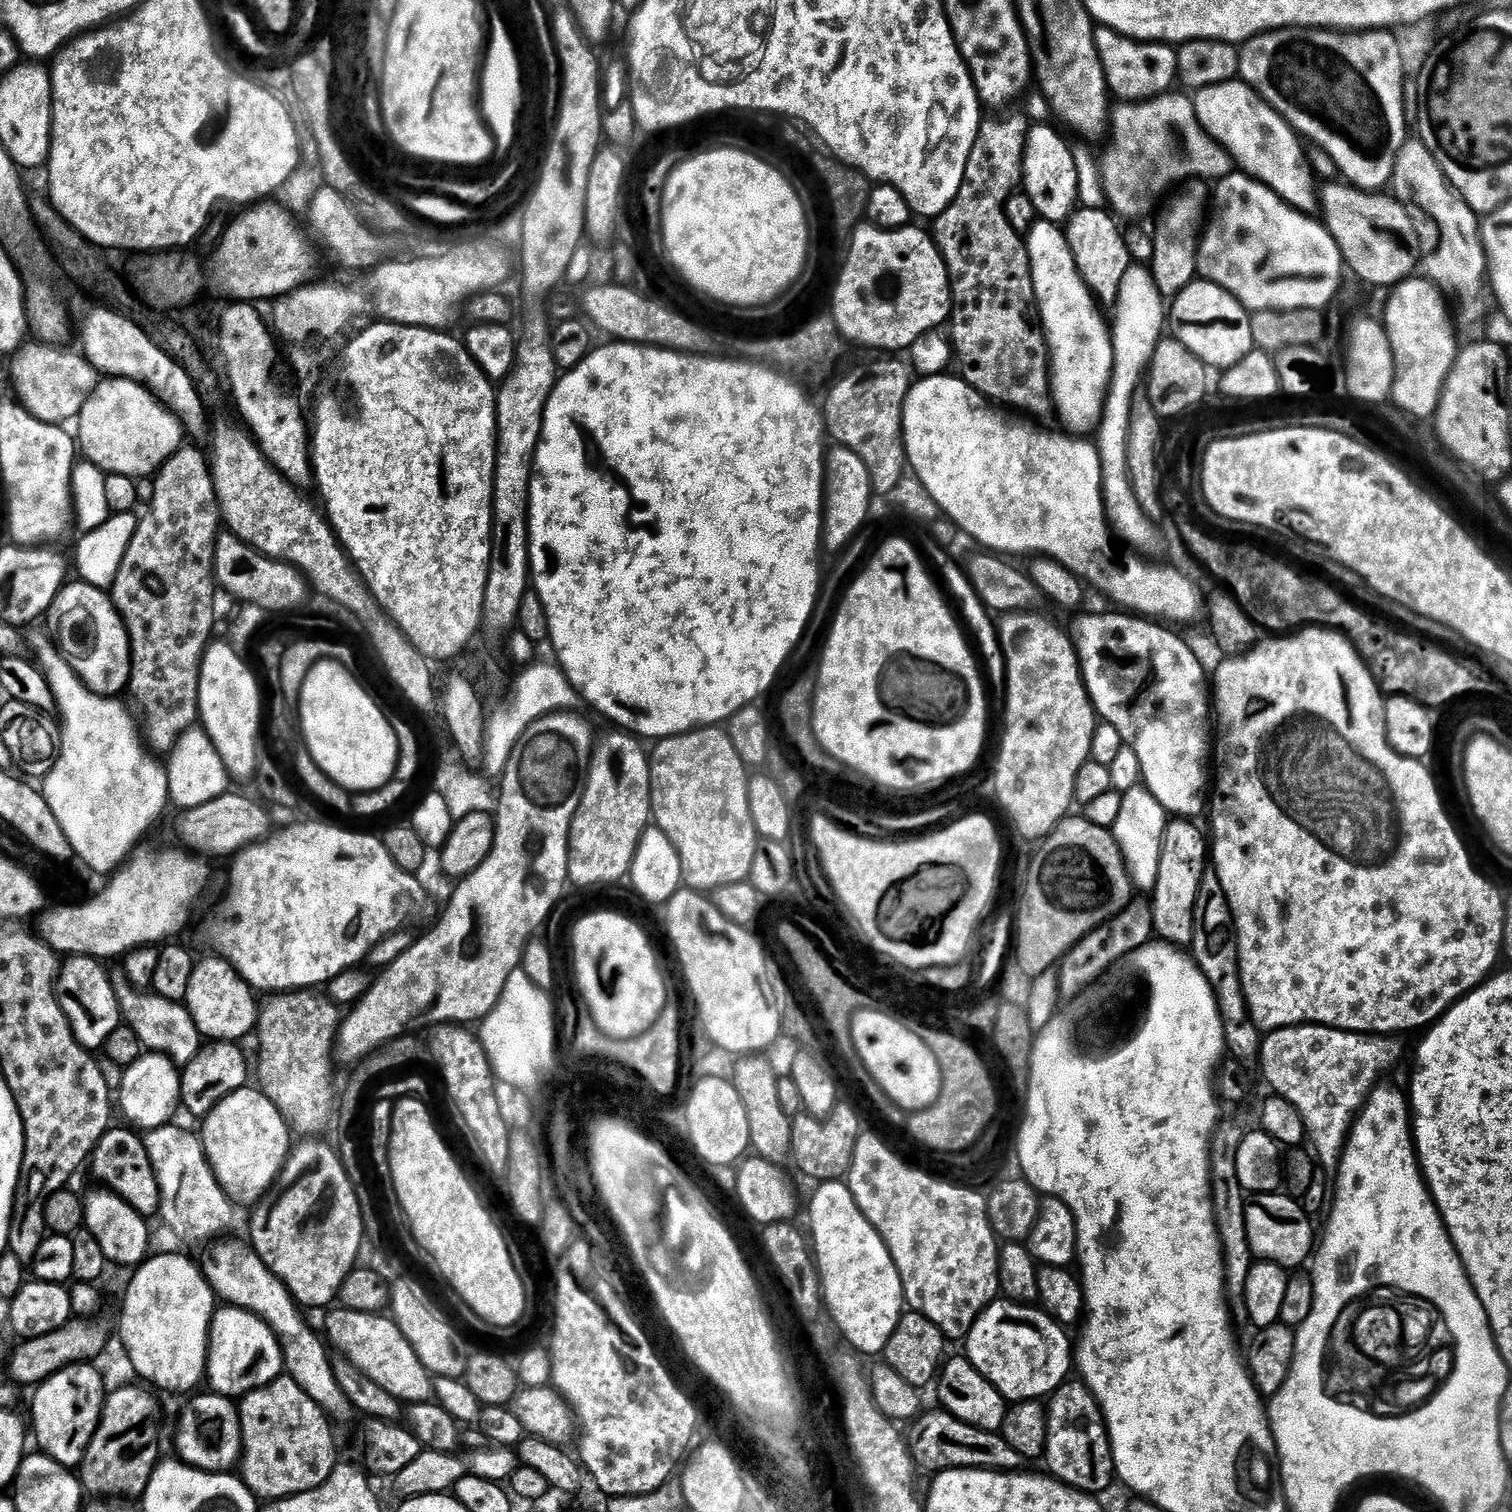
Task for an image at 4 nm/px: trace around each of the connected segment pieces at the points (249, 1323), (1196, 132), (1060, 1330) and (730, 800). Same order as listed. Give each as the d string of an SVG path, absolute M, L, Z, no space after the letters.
M217 1307L212 1315L212 1329L208 1331L206 1373L207 1383L212 1383L213 1393L238 1398L253 1388L261 1388L263 1384L277 1380L284 1371L284 1352L270 1325L245 1308Z
M1176 90L1162 92L1158 96L1150 96L1146 100L1120 102L1111 109L1108 128L1108 145L1104 153L1099 153L1098 167L1100 170L1100 186L1104 189L1107 207L1113 213L1125 216L1128 222L1136 222L1152 208L1152 203L1167 190L1171 184L1181 182L1203 181L1212 182L1217 178L1229 175L1233 171L1234 161L1225 152L1221 144L1216 143L1201 128L1196 117L1196 105L1193 97L1179 96Z
M996 1298L988 1307L981 1310L976 1321L968 1329L968 1335L963 1341L963 1351L970 1363L1003 1394L1005 1401L1039 1401L1051 1396L1059 1384L1069 1379L1071 1372L1068 1371L1071 1368L1073 1371L1074 1344L1073 1341L1072 1344L1068 1341L1068 1336L1064 1332L1067 1331L1039 1307L1017 1304L1007 1298Z
M720 726L695 728L681 736L666 736L655 741L650 752L652 770L652 814L655 827L670 838L680 859L683 883L692 890L713 890L739 881L750 860L748 835L753 835L752 815L748 806L750 772L744 769L745 757L740 755L731 736Z

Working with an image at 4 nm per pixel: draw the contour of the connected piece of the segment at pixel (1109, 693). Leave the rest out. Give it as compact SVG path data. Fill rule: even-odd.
M1108 610L1112 612L1096 612L1093 616L1084 616L1076 624L1074 631L1074 643L1076 653L1080 659L1080 673L1084 675L1084 685L1092 705L1096 708L1096 715L1105 725L1113 727L1121 734L1136 732L1134 747L1137 752L1138 766L1140 767L1140 779L1148 792L1160 803L1168 814L1176 818L1196 818L1200 811L1206 808L1206 789L1210 784L1210 696L1206 691L1206 672L1200 665L1200 660L1175 636L1173 629L1161 626L1159 623L1143 619L1139 616L1125 614L1120 610Z

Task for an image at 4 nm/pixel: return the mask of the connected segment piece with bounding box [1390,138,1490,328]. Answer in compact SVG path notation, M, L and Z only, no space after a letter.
M1419 138L1404 141L1402 150L1396 155L1390 188L1401 201L1412 200L1413 209L1416 207L1432 219L1436 227L1436 249L1426 253L1424 260L1422 256L1423 275L1450 301L1459 327L1460 324L1464 328L1478 327L1488 316L1488 300L1490 304L1487 254L1478 231L1478 213L1453 190L1442 166L1438 166L1434 154L1430 154Z

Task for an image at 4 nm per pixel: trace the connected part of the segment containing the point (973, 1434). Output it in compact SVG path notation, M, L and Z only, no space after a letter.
M943 1410L936 1412L925 1411L911 1425L910 1451L913 1461L921 1469L943 1470L945 1468L986 1468L989 1472L1015 1473L1023 1464L1025 1457L1019 1456L1010 1445L1005 1442L999 1432L978 1430L950 1413Z

